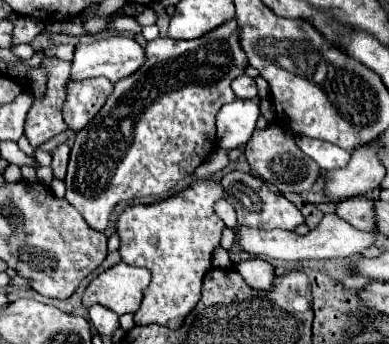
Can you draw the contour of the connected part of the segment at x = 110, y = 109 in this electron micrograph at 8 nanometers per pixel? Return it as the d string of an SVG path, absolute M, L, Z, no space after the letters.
M236 19L212 29L198 39L170 39L158 37L146 45L148 61L132 77L118 81L112 95L100 113L76 133L72 145L68 173L66 173L66 199L96 231L104 231L112 211L140 197L164 197L170 195L176 183L194 173L194 169L206 161L216 147L216 113L222 105L236 99L230 83L248 67L248 59L240 49Z

